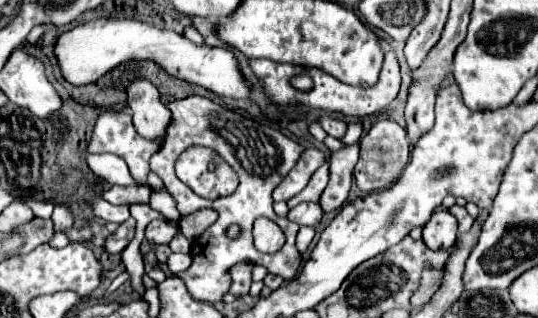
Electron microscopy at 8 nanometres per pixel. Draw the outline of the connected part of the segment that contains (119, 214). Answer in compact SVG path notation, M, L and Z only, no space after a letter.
M103 198L95 200L93 212L95 212L95 216L99 216L105 222L111 222L111 224L121 224L129 218L129 206L113 206L113 204L105 202Z

